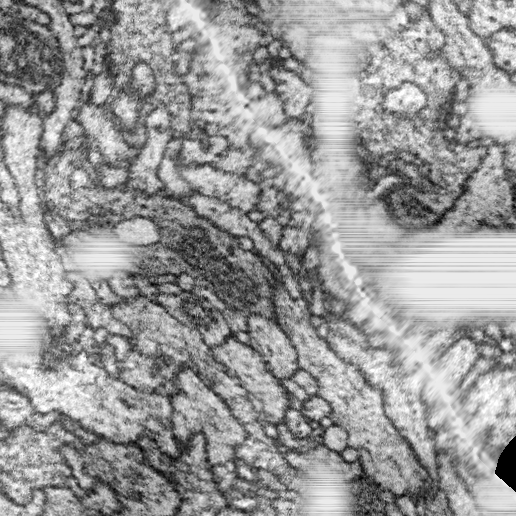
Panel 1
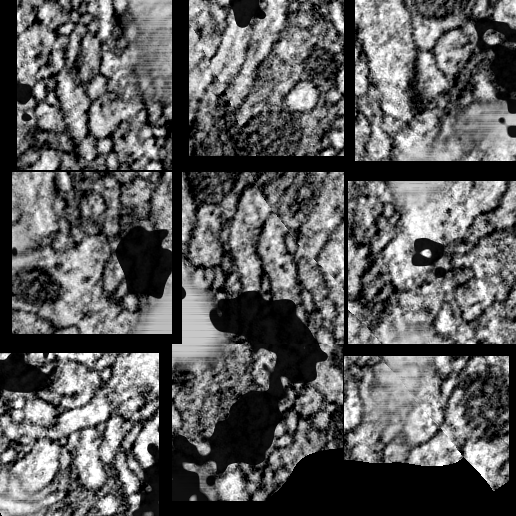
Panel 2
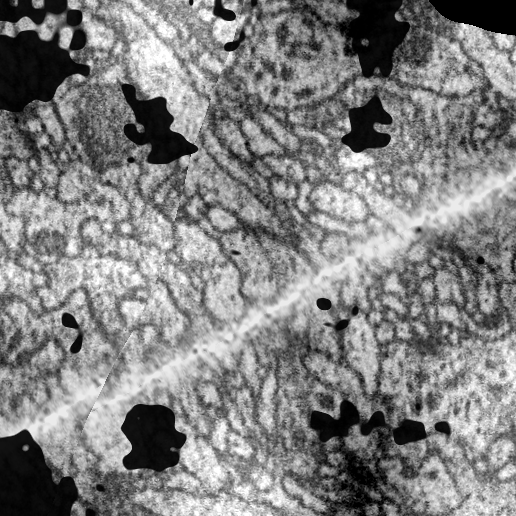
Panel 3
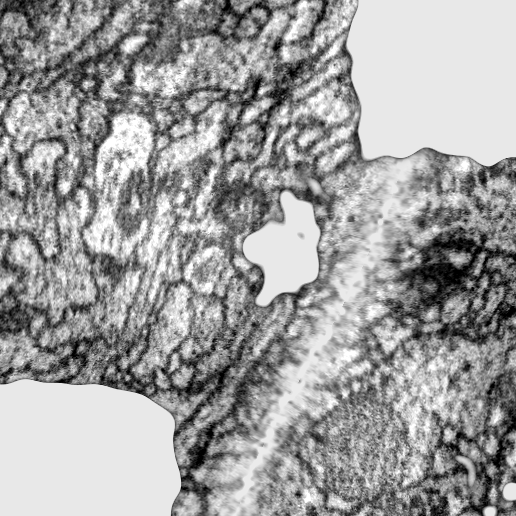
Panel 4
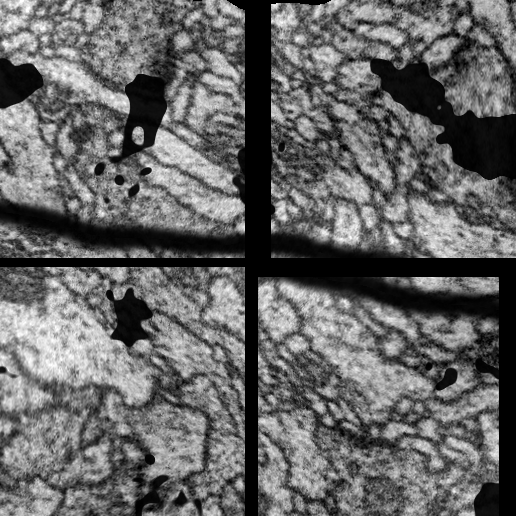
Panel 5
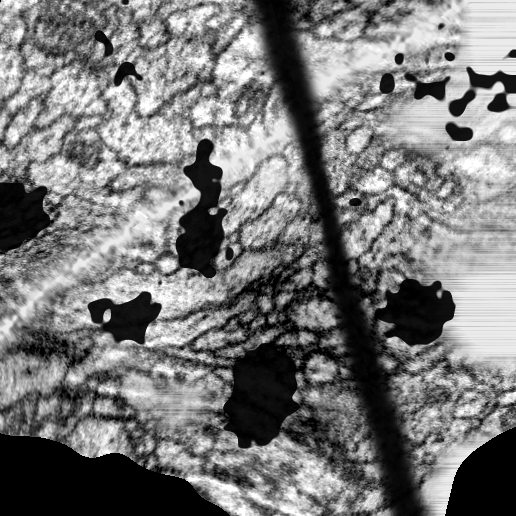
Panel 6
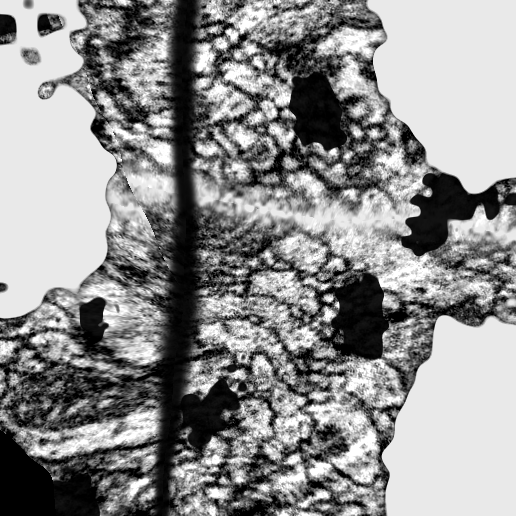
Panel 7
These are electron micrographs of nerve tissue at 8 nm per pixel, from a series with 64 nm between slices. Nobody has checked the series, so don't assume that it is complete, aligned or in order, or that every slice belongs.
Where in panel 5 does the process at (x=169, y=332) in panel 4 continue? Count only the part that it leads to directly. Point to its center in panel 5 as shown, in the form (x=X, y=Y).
(x=226, y=308)

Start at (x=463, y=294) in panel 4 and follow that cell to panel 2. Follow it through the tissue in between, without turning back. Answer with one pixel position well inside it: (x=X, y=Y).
(x=88, y=58)

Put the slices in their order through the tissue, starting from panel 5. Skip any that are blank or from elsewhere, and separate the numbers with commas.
5, 2, 7, 1, 6, 3, 4

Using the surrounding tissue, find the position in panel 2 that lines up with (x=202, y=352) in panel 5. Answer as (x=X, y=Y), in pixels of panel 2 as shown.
(x=328, y=262)

